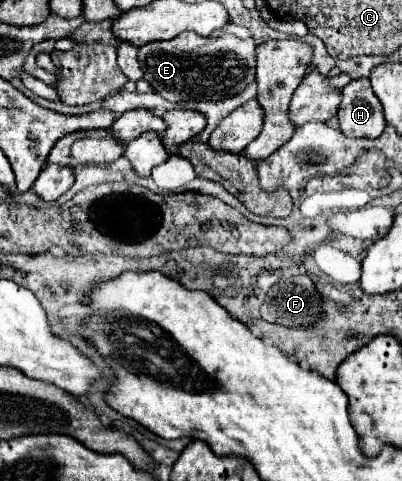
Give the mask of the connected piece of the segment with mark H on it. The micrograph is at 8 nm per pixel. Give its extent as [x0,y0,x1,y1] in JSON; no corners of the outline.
[339,77,385,137]

